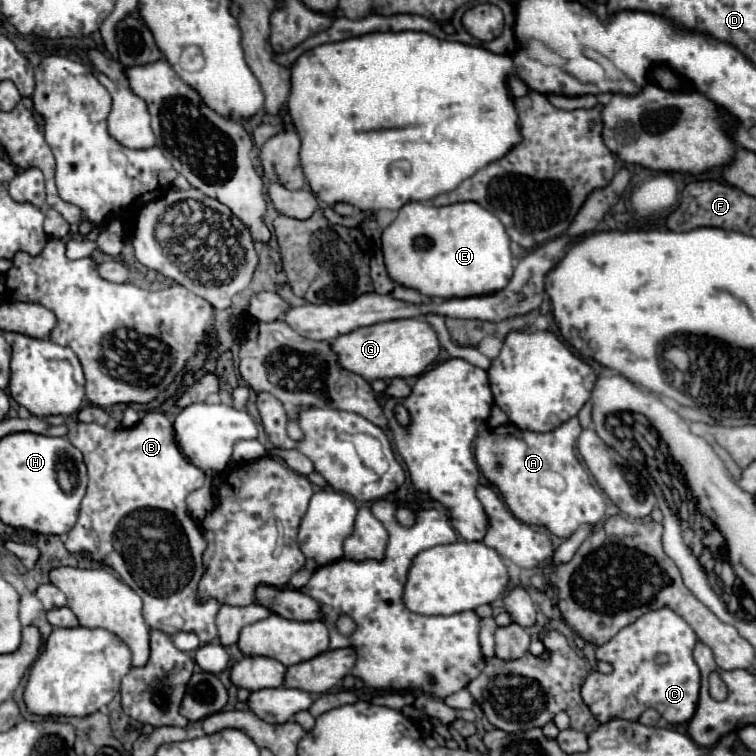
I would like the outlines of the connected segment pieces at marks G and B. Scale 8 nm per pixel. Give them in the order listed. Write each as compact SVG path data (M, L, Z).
M397 319L375 323L371 327L359 327L351 333L337 337L331 343L337 355L337 363L351 373L365 377L365 381L393 379L393 377L417 377L437 357L439 341L435 331L423 319Z
M155 411L147 413L133 429L109 431L97 423L77 421L69 425L67 439L83 453L89 471L89 487L81 501L77 525L65 539L67 551L85 553L93 561L115 569L121 579L143 599L143 619L151 629L167 635L187 631L195 633L201 643L211 643L217 637L215 617L219 603L213 599L197 599L197 583L203 575L201 555L205 551L205 539L185 507L185 497L205 485L205 475L177 449L171 421Z

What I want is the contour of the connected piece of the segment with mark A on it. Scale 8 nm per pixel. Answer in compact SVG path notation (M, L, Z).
M577 417L565 421L561 427L549 431L549 433L533 433L533 431L523 431L517 429L513 423L505 423L501 427L485 427L475 441L475 459L479 463L479 469L485 473L487 481L493 483L503 499L509 511L523 523L527 525L541 525L549 529L553 535L567 539L581 523L599 523L605 515L605 497L602 495L603 489L591 475L589 467L585 465L577 441L581 433L581 425Z

